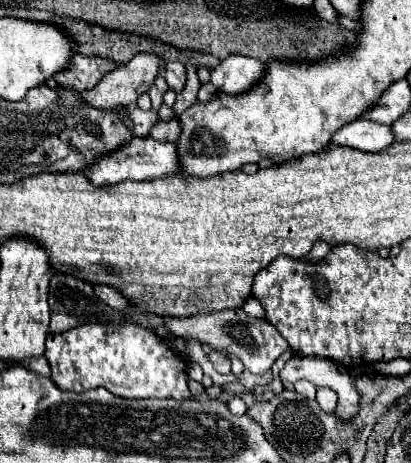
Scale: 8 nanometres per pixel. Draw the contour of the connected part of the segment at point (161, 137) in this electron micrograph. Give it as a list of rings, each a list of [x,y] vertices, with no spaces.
[[[173,118],[171,122],[157,122],[151,128],[149,136],[159,142],[175,142],[179,138],[179,120]]]

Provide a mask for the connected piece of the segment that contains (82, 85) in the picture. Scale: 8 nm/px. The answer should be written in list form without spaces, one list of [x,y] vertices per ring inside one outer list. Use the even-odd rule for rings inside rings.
[[[77,54],[73,58],[73,68],[67,70],[67,72],[59,72],[55,76],[57,84],[61,88],[69,88],[71,90],[77,90],[77,92],[83,92],[87,88],[93,88],[103,76],[111,74],[113,70],[117,70],[119,64],[111,62],[111,60],[103,60],[103,58],[87,58],[87,56],[81,56]]]

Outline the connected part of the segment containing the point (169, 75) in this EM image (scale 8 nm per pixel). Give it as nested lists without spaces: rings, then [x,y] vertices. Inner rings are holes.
[[[169,62],[167,70],[165,70],[165,80],[167,80],[169,88],[179,94],[185,88],[185,82],[187,82],[185,66],[181,62]]]

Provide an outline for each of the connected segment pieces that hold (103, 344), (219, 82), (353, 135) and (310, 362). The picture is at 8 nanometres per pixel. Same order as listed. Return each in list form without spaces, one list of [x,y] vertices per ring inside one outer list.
[[[85,324],[83,328],[49,334],[45,346],[45,356],[51,364],[51,378],[55,378],[63,390],[85,392],[103,386],[121,398],[185,400],[191,396],[187,388],[185,362],[175,356],[173,350],[165,348],[155,332],[135,328],[135,324],[127,328]]]
[[[233,54],[211,72],[211,84],[227,96],[239,96],[257,86],[265,78],[265,72],[267,64]]]
[[[353,120],[337,130],[331,138],[333,146],[351,146],[361,152],[379,152],[395,142],[389,126],[369,124],[367,120]]]
[[[291,356],[289,362],[281,370],[281,378],[289,382],[297,382],[301,378],[311,384],[325,384],[337,392],[339,402],[335,414],[341,418],[351,418],[357,412],[357,392],[349,370],[341,364],[331,364],[333,360],[317,358],[317,356]]]

